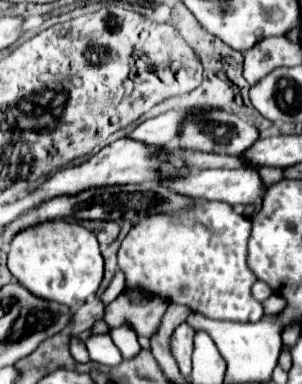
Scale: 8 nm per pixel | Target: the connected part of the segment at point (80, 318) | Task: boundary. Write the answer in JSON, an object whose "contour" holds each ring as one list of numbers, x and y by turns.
{"contour":[[97,298,79,306,71,316,71,336,79,336,81,332,89,330,95,320,103,318,103,310,105,310,105,306]]}

